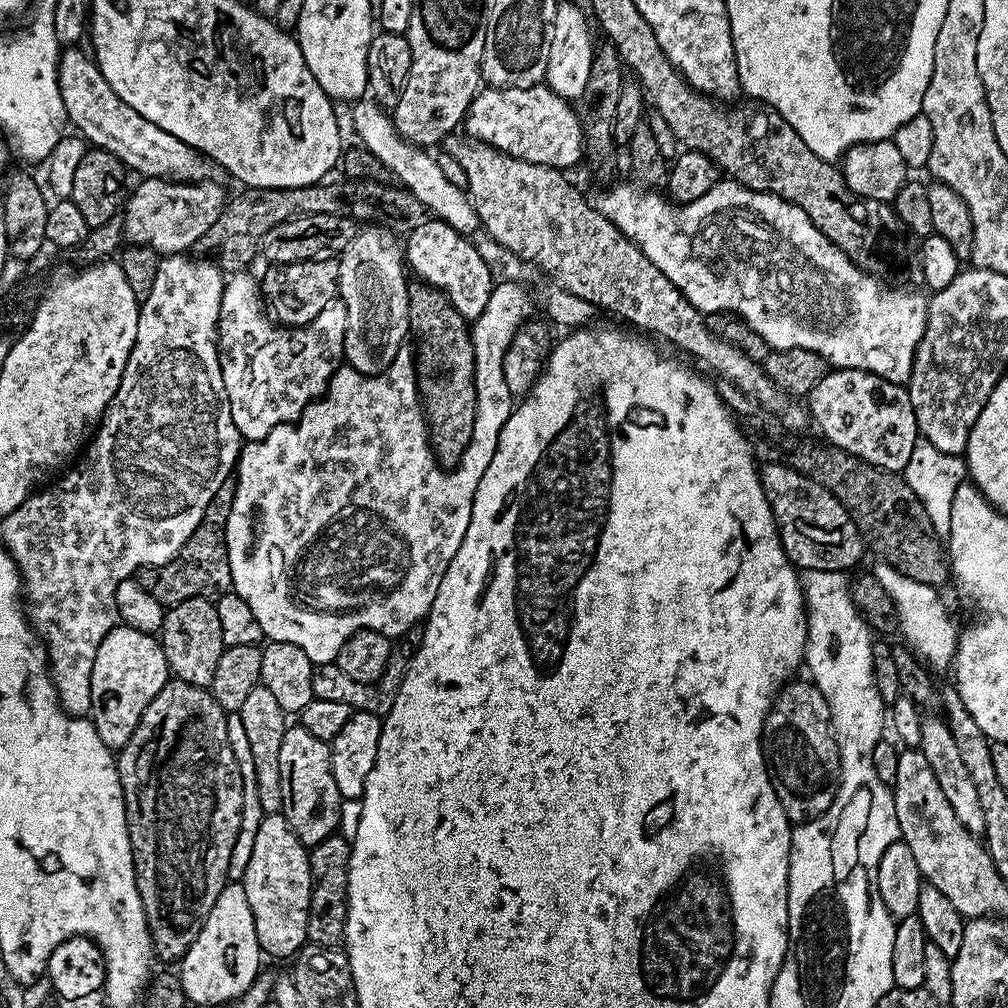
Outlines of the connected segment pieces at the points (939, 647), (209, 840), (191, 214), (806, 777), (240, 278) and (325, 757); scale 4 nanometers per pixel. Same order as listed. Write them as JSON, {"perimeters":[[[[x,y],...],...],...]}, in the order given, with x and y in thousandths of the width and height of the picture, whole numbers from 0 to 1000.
{"perimeters":[[[[877,556],[866,557],[863,563],[864,570],[869,572],[879,587],[883,589],[888,598],[889,608],[892,609],[892,626],[896,634],[906,643],[906,646],[924,662],[934,657],[940,662],[948,650],[951,635],[950,623],[947,623],[936,597],[933,595],[932,586],[915,577],[908,577],[900,573],[894,566],[888,565]]],[[[171,673],[168,674],[165,681],[161,681],[161,685],[157,685],[153,696],[149,696],[149,700],[145,700],[133,728],[129,728],[129,736],[125,736],[125,740],[118,743],[117,749],[114,751],[115,763],[119,765],[119,779],[123,789],[123,803],[133,851],[135,878],[137,887],[141,891],[141,903],[145,907],[145,919],[149,925],[151,942],[156,953],[178,954],[183,951],[192,931],[196,931],[208,903],[212,903],[212,895],[216,895],[216,887],[220,887],[223,877],[227,876],[228,847],[232,847],[232,835],[236,831],[240,812],[240,768],[236,768],[236,756],[232,756],[232,744],[228,744],[228,732],[224,732],[225,715],[226,710],[210,691],[207,684],[197,683],[188,677]]],[[[143,177],[138,180],[135,188],[128,189],[125,194],[125,201],[121,207],[123,215],[123,238],[128,243],[147,243],[160,255],[173,254],[186,251],[193,247],[197,240],[216,220],[216,212],[220,212],[224,201],[224,193],[211,181],[180,181],[178,179],[157,179],[154,177]]],[[[801,674],[789,675],[779,678],[766,695],[766,701],[758,713],[756,741],[768,788],[783,814],[792,818],[801,813],[811,813],[819,804],[823,804],[823,796],[827,796],[829,781],[833,778],[833,745],[829,739],[829,727],[825,724],[825,709],[819,692]]],[[[246,268],[232,270],[223,277],[222,291],[220,292],[218,304],[218,314],[214,320],[214,339],[218,347],[220,379],[224,383],[224,391],[228,399],[228,411],[232,415],[232,423],[238,428],[238,432],[243,438],[259,437],[260,435],[264,435],[264,431],[268,431],[268,427],[272,427],[278,421],[291,420],[298,414],[303,403],[324,389],[327,375],[339,361],[339,354],[341,352],[341,328],[343,327],[343,304],[341,303],[341,299],[336,296],[328,298],[323,304],[323,308],[319,308],[319,312],[315,312],[315,315],[312,315],[306,321],[301,323],[279,323],[267,311],[267,314],[262,311],[262,306],[258,303],[258,298],[260,299],[259,283],[257,281],[254,283],[254,278],[248,271],[249,269]]],[[[283,721],[280,744],[276,744],[276,764],[280,764],[280,809],[292,827],[304,839],[327,831],[337,817],[339,791],[329,767],[329,743],[308,724]]]]}

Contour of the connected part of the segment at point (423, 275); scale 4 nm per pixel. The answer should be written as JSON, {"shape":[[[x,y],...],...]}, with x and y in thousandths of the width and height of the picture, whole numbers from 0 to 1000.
{"shape":[[[425,216],[411,229],[404,231],[399,249],[408,273],[414,279],[438,287],[450,308],[454,308],[461,317],[473,317],[478,308],[482,308],[482,300],[486,300],[490,285],[490,275],[482,260],[478,260],[478,252],[474,252],[471,241],[461,231],[450,228],[442,220]]]}

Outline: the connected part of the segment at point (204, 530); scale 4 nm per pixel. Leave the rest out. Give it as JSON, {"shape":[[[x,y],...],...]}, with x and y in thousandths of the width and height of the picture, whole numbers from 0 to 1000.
{"shape":[[[226,482],[216,486],[200,518],[192,526],[192,530],[188,530],[188,534],[181,542],[179,549],[169,559],[139,564],[137,574],[141,585],[145,585],[145,589],[153,589],[153,593],[157,593],[159,599],[170,601],[197,591],[217,593],[223,587],[230,586],[228,558],[222,537],[230,489],[231,485]]]}

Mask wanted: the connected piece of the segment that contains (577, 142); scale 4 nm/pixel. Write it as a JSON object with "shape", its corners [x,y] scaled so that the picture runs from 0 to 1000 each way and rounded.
{"shape":[[[539,82],[524,86],[477,86],[464,106],[458,124],[459,130],[467,138],[477,139],[504,155],[521,159],[527,163],[537,163],[557,169],[564,169],[571,162],[579,159],[579,124],[576,123],[572,108],[564,100],[548,91]]]}

